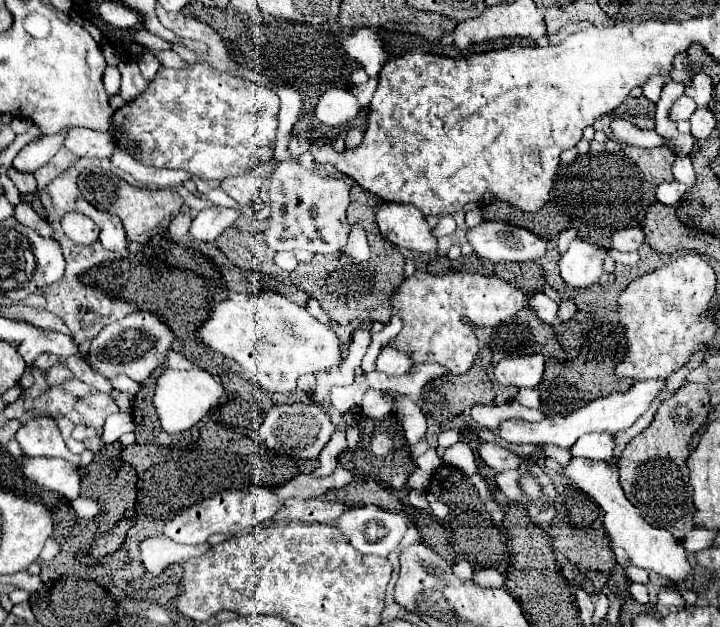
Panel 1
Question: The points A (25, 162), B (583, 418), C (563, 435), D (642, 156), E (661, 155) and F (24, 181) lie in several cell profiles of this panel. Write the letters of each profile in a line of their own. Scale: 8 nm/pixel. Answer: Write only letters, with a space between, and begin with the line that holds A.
A
B C
D E
F

